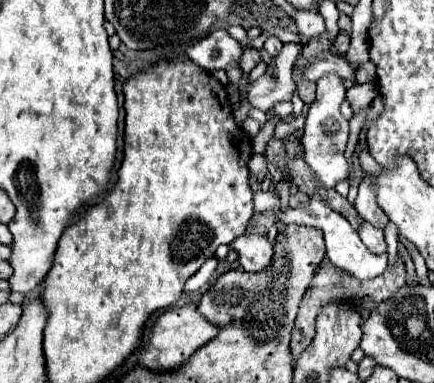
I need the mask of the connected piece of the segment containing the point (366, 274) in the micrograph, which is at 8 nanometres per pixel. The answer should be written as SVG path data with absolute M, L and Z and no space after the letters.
M313 192L309 196L309 202L299 206L299 208L289 208L293 214L293 222L291 224L303 224L303 226L313 226L323 230L325 234L325 244L327 244L327 258L339 266L341 270L349 272L351 276L355 276L357 280L371 280L379 274L383 274L383 270L387 268L387 252L385 254L373 254L367 250L367 246L361 242L359 234L353 230L353 226L339 214L335 212L327 200L323 198L321 192Z

